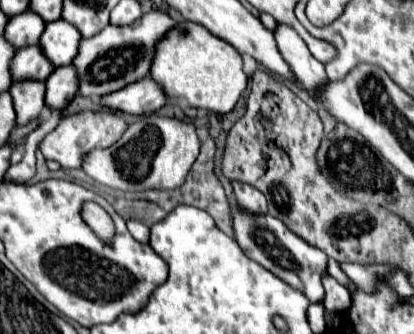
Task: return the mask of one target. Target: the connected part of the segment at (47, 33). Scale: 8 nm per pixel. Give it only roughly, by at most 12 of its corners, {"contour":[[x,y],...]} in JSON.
{"contour":[[60,18],[46,24],[40,44],[56,66],[72,64],[82,36]]}

